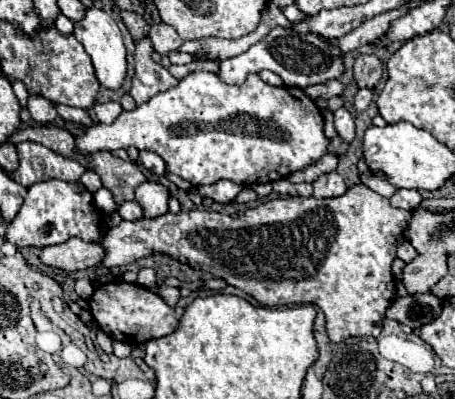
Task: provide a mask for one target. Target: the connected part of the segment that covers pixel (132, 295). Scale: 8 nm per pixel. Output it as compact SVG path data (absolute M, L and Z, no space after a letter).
M108 282L94 290L92 298L88 300L90 312L96 324L114 340L124 344L144 344L152 338L160 338L172 334L178 328L176 314L172 306L168 306L158 294L142 288L138 284L128 282Z

